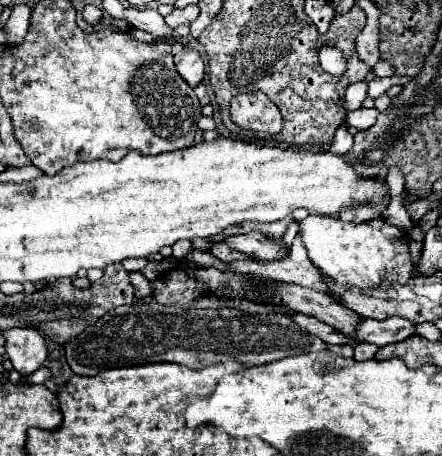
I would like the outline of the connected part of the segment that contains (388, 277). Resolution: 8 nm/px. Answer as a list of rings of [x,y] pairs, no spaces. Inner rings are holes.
[[[310,214],[300,222],[300,236],[312,264],[332,276],[338,284],[374,288],[382,282],[402,284],[412,276],[408,234],[396,226],[382,222],[380,218],[364,224],[346,224],[338,218],[322,218]]]

